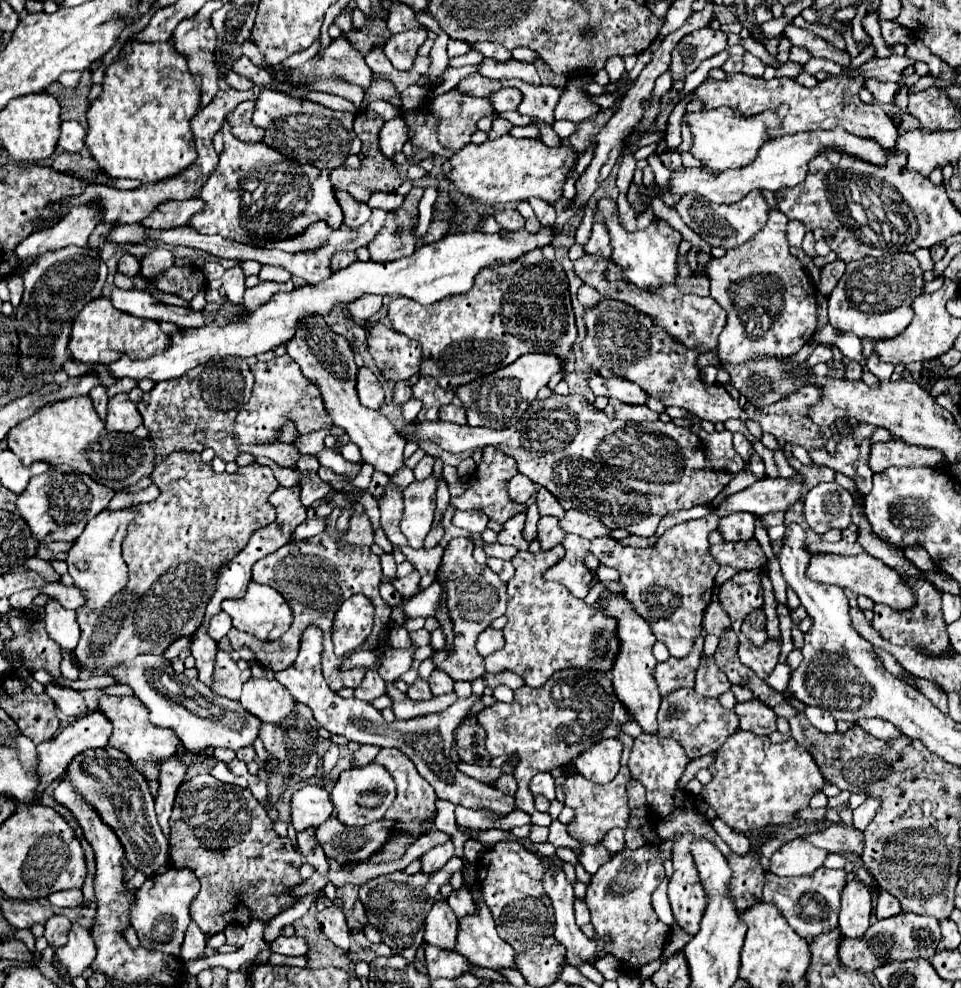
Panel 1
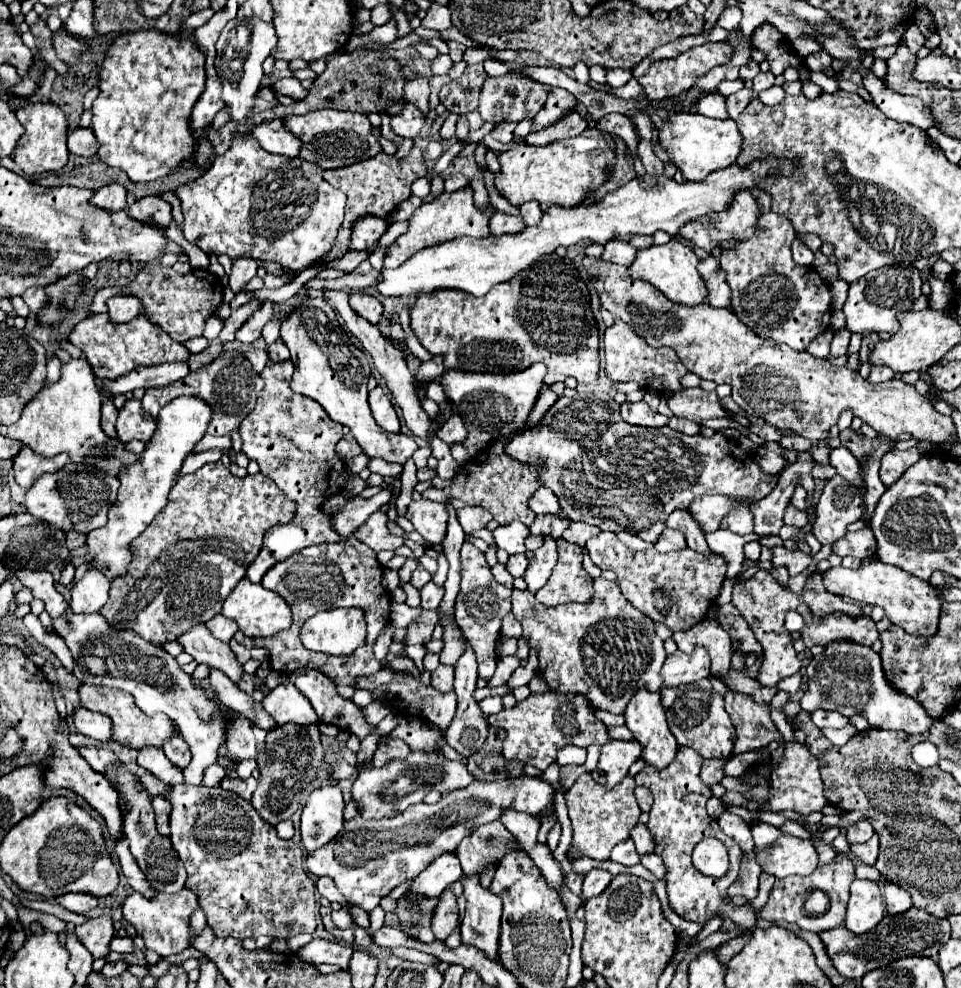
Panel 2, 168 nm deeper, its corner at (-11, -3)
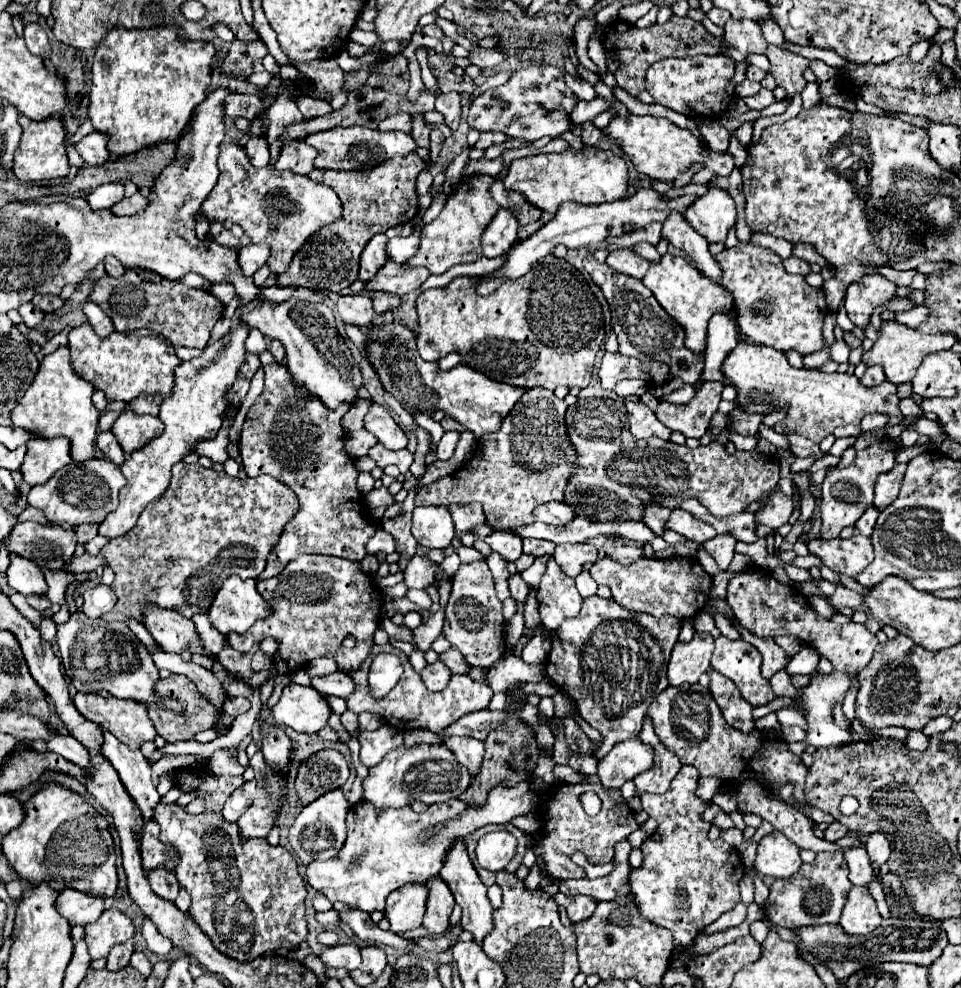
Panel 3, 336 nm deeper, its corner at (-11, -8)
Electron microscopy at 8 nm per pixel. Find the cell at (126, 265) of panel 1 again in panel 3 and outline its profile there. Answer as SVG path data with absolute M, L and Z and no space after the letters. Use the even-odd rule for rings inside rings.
M107 256L107 258L103 260L103 264L105 264L107 274L111 274L111 276L123 276L123 264L121 264L117 258Z

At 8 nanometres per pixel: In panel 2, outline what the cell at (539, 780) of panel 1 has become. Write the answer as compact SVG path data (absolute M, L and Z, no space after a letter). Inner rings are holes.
M535 777L505 779L497 783L475 781L471 787L445 793L435 805L417 803L391 819L365 821L357 815L351 821L345 821L343 831L331 839L331 843L307 855L307 869L319 877L331 877L349 903L361 909L373 909L379 905L383 895L405 879L417 877L427 863L437 859L441 853L455 851L461 839L475 827L495 821L499 817L499 807L515 807L537 815L553 803L553 797L553 785Z

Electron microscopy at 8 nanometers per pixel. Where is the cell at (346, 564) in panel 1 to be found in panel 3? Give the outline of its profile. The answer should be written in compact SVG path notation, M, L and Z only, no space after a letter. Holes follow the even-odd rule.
M299 556L297 560L287 564L287 568L279 576L273 576L267 580L257 580L257 590L271 606L271 614L265 620L255 622L255 628L251 628L247 632L247 640L245 640L245 634L241 634L241 636L227 634L227 640L233 648L249 652L249 650L257 648L257 644L265 636L273 636L281 644L283 672L295 672L319 656L333 658L339 664L339 670L345 672L345 670L359 668L359 664L363 664L363 660L369 656L369 650L373 646L373 632L381 622L383 592L379 590L377 582L373 578L369 578L367 574L361 572L359 564L351 564L349 560L339 560L335 556L333 558L331 556ZM347 634L357 638L355 652L341 646L343 636L347 636Z

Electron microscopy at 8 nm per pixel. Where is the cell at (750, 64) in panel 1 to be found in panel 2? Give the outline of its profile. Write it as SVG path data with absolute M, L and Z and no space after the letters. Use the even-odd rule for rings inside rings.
M767 71L767 73L759 73L759 75L753 77L753 91L755 91L755 93L765 91L765 89L769 89L773 83L775 83L775 75L773 75L771 71Z

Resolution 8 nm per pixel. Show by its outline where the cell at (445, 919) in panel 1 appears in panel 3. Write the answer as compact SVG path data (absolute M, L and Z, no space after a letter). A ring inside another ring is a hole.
M431 876L425 884L427 884L429 894L427 894L427 904L425 904L423 926L429 930L429 934L445 932L449 928L449 916L455 906L451 890L441 880L441 876Z

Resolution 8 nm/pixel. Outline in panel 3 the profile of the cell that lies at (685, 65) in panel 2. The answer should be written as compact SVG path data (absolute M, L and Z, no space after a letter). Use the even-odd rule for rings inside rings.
M693 56L693 58L667 58L653 64L647 70L645 88L655 98L657 104L685 114L693 120L717 118L735 100L735 84L731 82L735 74L735 62L731 56Z

